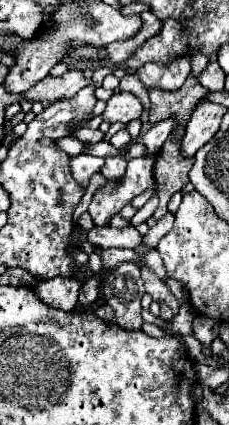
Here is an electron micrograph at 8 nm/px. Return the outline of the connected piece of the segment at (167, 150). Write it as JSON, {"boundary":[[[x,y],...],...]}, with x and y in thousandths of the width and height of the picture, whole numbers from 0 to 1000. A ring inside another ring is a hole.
{"boundary":[[[769,301],[751,306],[742,325],[716,334],[699,358],[681,362],[672,381],[672,428],[681,428],[681,461],[699,466],[699,485],[672,499],[672,513],[725,504],[725,480],[760,452],[786,452],[830,424],[821,405],[838,395],[847,372],[803,372],[786,358],[786,329],[760,329]]]}

